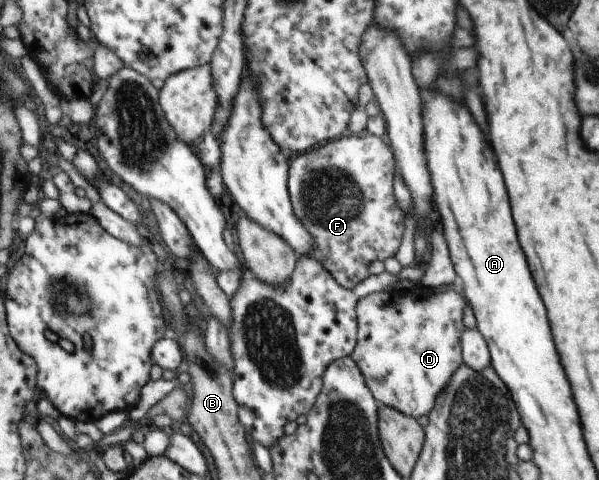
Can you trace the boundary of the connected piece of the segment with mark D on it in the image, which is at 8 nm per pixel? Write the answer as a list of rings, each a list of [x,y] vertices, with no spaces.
[[[415,287],[410,291],[399,288],[379,290],[358,299],[355,305],[356,345],[349,356],[359,366],[363,380],[379,405],[385,405],[415,419],[422,415],[427,416],[432,411],[436,396],[447,388],[457,373],[456,369],[463,364],[460,333],[464,329],[464,307],[464,299],[453,290],[438,293],[424,287]]]

